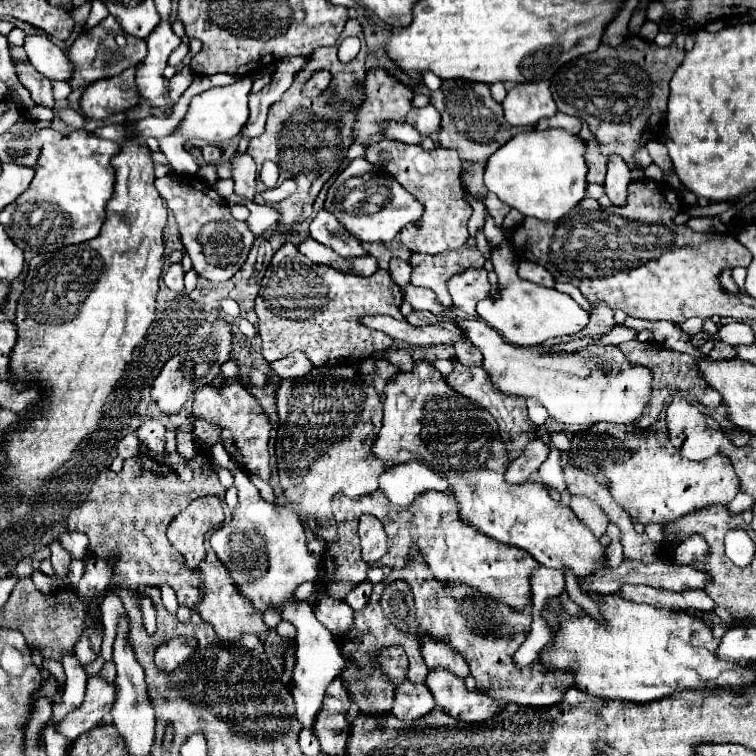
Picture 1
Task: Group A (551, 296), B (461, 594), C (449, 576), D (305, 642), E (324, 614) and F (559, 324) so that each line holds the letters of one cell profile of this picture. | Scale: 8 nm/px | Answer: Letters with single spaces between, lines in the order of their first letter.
A F
B
C
D
E

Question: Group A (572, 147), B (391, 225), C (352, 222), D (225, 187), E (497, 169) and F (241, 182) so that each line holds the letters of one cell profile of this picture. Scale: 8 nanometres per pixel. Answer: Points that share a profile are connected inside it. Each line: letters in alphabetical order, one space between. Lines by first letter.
A E
B C
D
F

